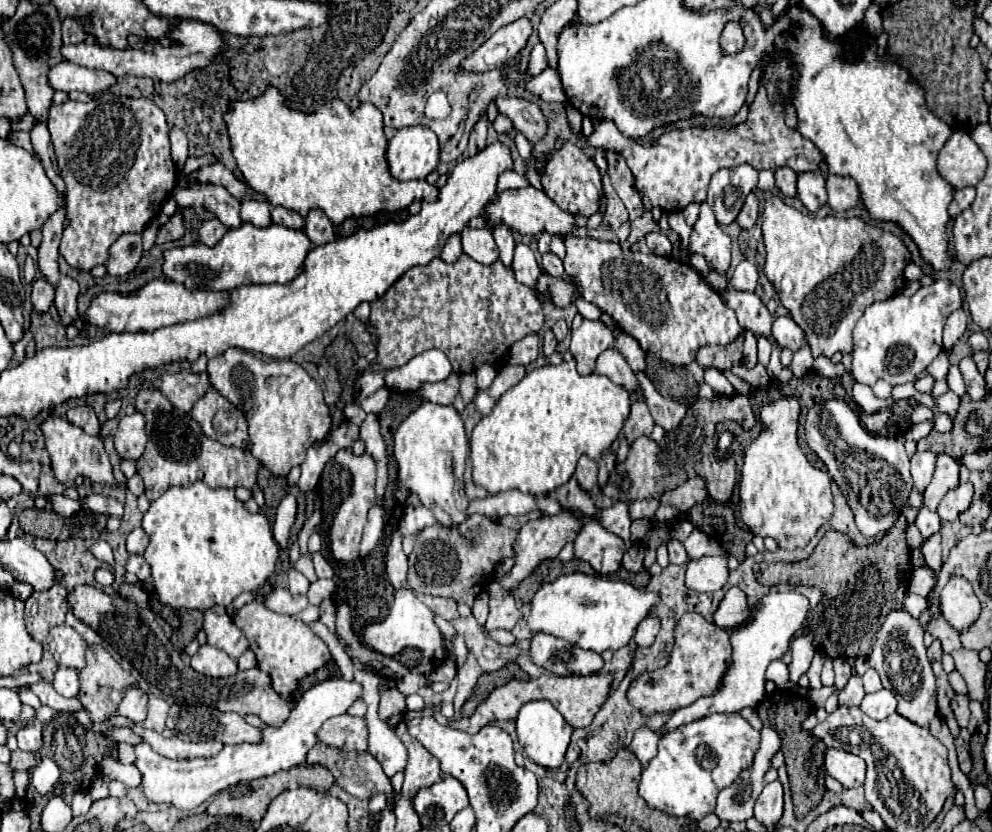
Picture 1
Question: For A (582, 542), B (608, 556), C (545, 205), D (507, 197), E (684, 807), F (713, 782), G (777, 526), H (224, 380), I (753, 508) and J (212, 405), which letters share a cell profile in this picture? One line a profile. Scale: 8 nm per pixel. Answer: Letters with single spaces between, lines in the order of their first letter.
A B
C D
E F
G I
H
J

